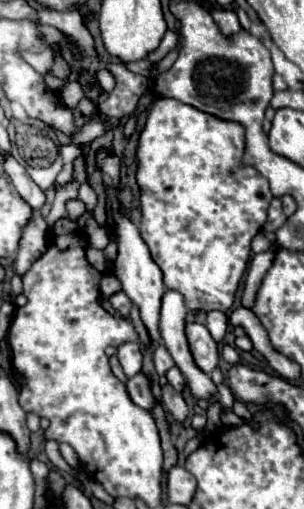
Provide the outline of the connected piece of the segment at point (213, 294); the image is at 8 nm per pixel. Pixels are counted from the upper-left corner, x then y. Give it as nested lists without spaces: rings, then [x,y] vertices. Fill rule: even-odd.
[[[158,98],[148,114],[146,126],[140,134],[140,144],[138,144],[138,186],[140,186],[140,212],[142,212],[142,224],[138,230],[142,230],[142,240],[148,244],[150,254],[154,262],[160,266],[164,274],[164,286],[170,290],[176,290],[184,296],[184,304],[190,310],[220,310],[226,312],[234,304],[234,294],[238,290],[238,284],[242,280],[242,274],[248,266],[250,258],[250,242],[252,238],[262,230],[266,222],[266,212],[270,206],[270,200],[274,198],[268,188],[268,180],[254,168],[254,166],[242,166],[242,156],[246,150],[246,140],[244,140],[244,126],[240,122],[228,122],[222,118],[216,118],[212,114],[204,114],[202,110],[196,110],[194,106],[184,106],[182,102],[176,102],[176,98]]]

